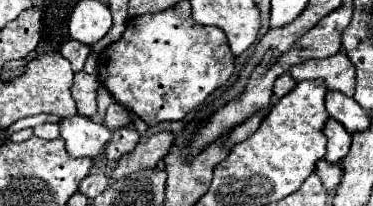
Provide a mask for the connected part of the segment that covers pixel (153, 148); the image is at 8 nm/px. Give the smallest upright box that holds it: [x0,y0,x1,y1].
[111,132,173,182]

